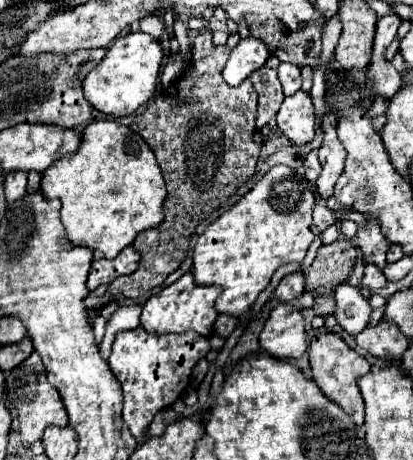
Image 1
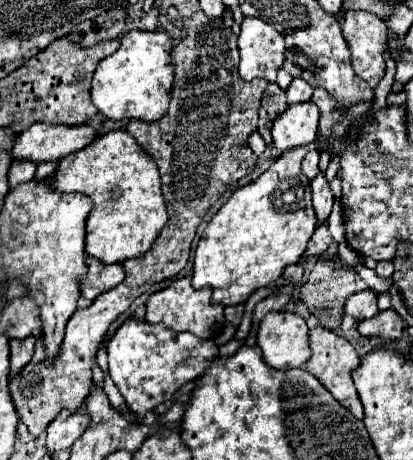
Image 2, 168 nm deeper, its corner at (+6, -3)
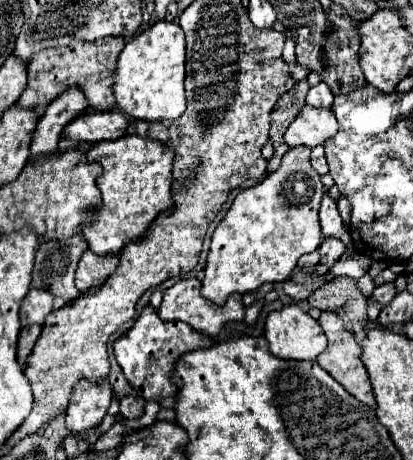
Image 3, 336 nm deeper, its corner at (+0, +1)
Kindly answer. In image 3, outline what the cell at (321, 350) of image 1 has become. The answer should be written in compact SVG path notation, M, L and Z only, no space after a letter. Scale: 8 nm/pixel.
M322 312L322 316L318 318L324 334L328 336L328 348L318 356L318 364L336 380L340 382L356 400L364 402L370 408L376 408L376 400L374 400L374 390L370 384L370 376L366 372L364 362L360 360L360 346L354 338L352 332L348 332L342 324L342 320L334 314L334 312Z

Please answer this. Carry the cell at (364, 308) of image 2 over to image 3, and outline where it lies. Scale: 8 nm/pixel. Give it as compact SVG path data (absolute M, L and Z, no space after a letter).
M388 282L388 284L378 286L378 288L374 290L374 294L372 294L372 298L378 300L382 306L390 304L390 300L392 300L394 296L396 296L396 286L394 286L394 282Z

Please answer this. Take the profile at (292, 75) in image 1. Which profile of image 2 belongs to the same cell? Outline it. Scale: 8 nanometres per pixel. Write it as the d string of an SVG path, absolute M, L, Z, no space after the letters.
M294 78L290 82L290 86L286 88L286 98L288 98L290 104L294 104L294 102L306 102L306 100L310 100L310 96L312 96L312 86L306 84L306 80Z

